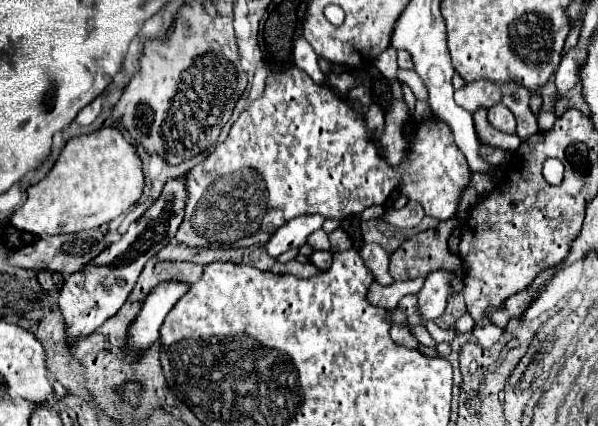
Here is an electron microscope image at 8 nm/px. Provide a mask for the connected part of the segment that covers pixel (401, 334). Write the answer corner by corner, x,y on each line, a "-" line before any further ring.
396,323
392,325
390,329
390,337
396,339
398,345
404,345
404,347
410,347
410,349
418,349
418,339
412,335
410,327
396,327

